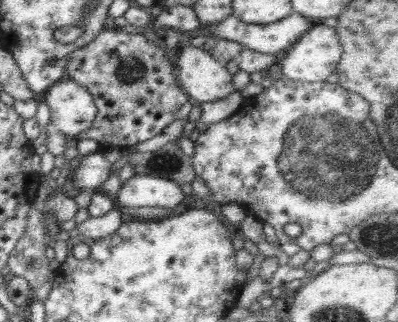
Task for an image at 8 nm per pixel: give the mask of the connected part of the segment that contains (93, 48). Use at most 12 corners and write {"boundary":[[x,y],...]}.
{"boundary":[[107,28],[67,55],[101,152],[154,138],[188,103],[177,51]]}

